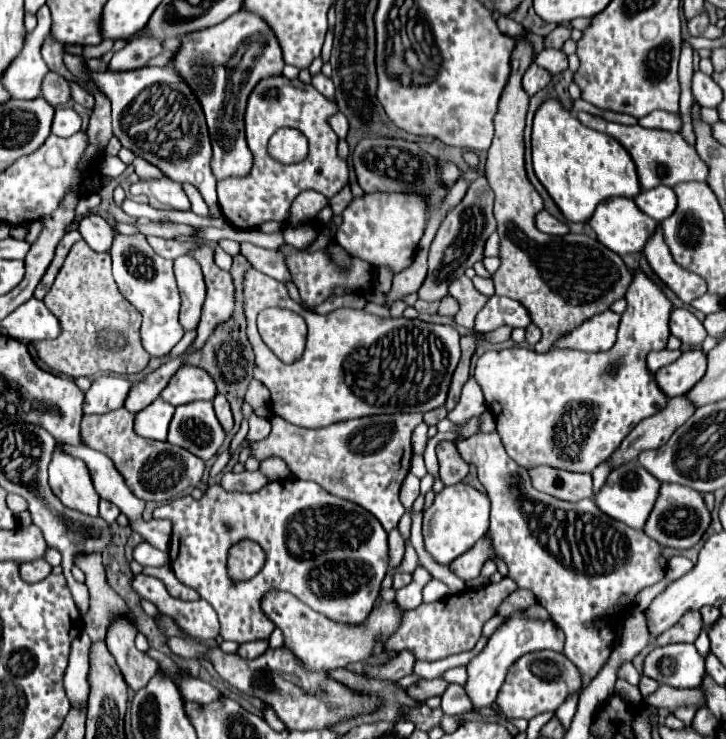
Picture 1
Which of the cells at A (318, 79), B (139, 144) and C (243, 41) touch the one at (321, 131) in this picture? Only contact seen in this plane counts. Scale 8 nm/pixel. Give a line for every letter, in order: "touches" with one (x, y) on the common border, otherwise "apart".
A: touches (321, 92)
B: touches (216, 199)
C: touches (244, 131)

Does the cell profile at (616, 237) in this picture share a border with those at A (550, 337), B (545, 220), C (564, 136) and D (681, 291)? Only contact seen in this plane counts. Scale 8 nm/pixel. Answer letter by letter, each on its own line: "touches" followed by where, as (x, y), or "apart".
A: touches (608, 247)
B: apart
C: touches (605, 200)
D: touches (649, 239)

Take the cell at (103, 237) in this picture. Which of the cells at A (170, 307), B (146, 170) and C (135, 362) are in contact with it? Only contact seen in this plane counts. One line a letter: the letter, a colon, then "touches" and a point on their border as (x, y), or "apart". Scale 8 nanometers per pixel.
A: touches (111, 242)
B: apart
C: touches (93, 249)

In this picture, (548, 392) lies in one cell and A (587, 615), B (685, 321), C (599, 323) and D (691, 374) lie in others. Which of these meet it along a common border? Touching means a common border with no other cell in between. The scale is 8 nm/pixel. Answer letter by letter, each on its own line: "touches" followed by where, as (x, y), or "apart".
A: touches (507, 452)
B: touches (668, 322)
C: touches (598, 351)
D: touches (659, 387)

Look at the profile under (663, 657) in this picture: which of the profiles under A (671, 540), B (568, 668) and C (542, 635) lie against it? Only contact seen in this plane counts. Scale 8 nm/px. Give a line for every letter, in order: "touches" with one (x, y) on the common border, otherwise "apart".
A: apart
B: apart
C: apart

